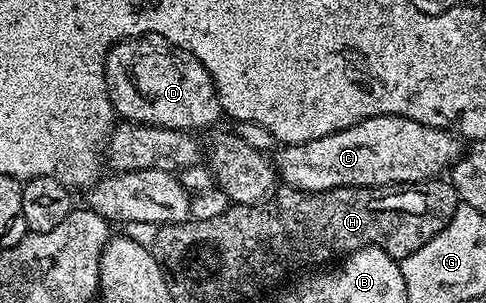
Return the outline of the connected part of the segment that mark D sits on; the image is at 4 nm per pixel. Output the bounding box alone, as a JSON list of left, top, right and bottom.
[106,33,221,131]

